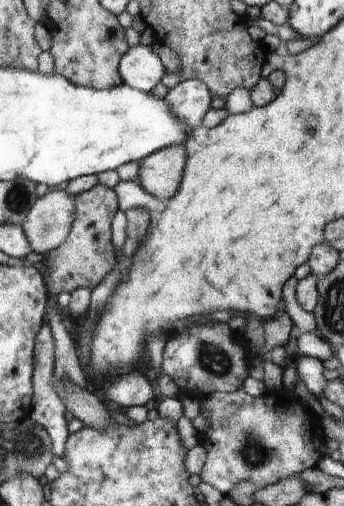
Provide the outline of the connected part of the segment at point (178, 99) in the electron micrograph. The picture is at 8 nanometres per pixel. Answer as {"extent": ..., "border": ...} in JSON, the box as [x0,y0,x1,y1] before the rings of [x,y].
{"extent":[163,79,213,129],"border":[[[188,79],[171,88],[163,98],[177,120],[190,129],[202,125],[213,98],[201,80]]]}

